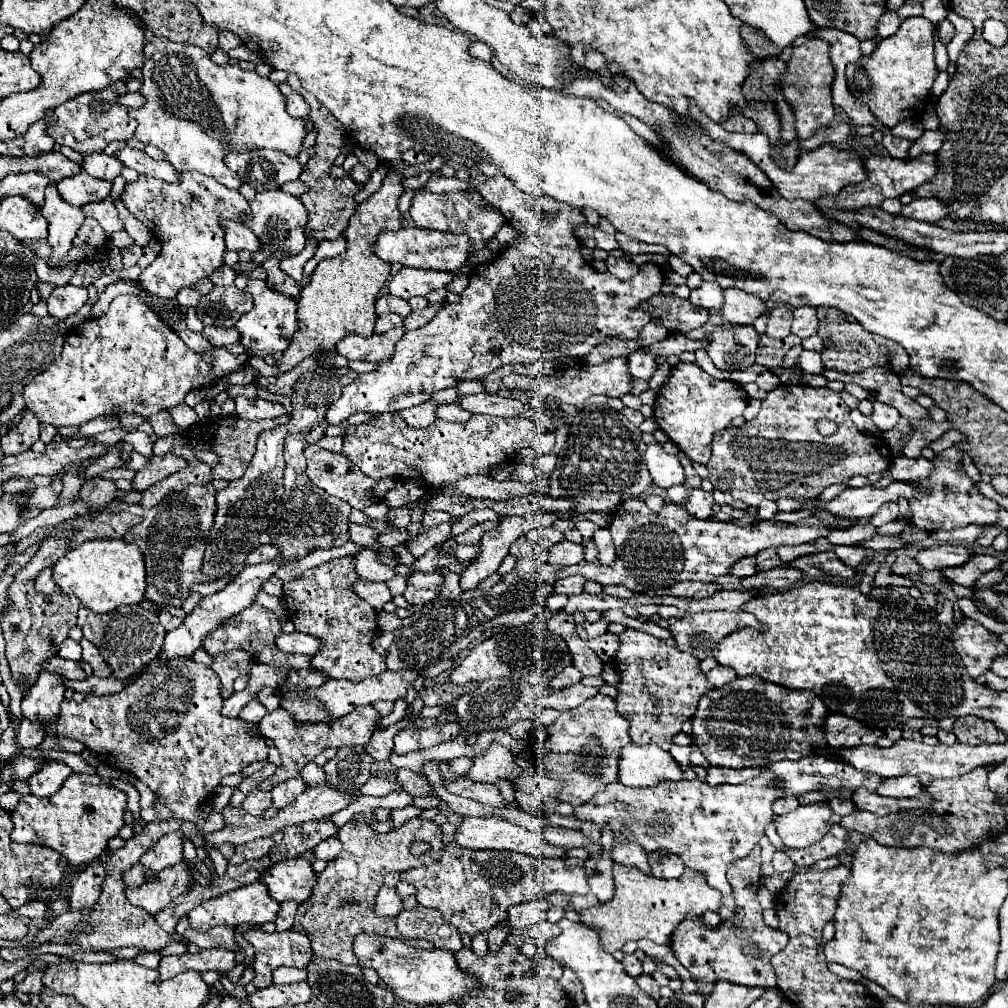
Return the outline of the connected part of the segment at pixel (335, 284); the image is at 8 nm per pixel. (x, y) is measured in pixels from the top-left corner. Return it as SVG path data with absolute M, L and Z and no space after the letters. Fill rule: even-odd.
M389 172L383 180L383 186L371 194L363 204L357 206L355 214L349 220L345 230L347 234L347 250L345 254L319 262L317 270L311 274L311 282L301 290L299 296L299 330L295 332L289 350L275 362L279 372L287 372L295 368L301 360L309 356L317 356L319 364L329 364L333 368L347 366L345 358L339 358L335 352L337 342L347 334L359 334L363 338L373 334L375 326L375 298L377 292L389 278L391 264L379 260L373 252L375 240L385 230L399 230L403 226L403 216L397 210L397 200L403 194L401 180L395 172ZM335 354L335 358L327 358Z

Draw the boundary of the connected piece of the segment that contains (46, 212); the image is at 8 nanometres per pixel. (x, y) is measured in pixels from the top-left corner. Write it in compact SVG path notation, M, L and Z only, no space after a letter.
M49 184L45 190L45 204L41 208L41 216L49 222L49 244L53 246L53 264L59 262L71 248L71 240L75 238L79 226L85 220L83 210L71 206L59 198L55 184Z

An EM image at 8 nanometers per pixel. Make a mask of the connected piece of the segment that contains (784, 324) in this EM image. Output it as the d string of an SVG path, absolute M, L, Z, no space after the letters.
M773 308L769 310L769 324L767 324L767 336L771 338L785 338L791 330L793 312L789 308Z

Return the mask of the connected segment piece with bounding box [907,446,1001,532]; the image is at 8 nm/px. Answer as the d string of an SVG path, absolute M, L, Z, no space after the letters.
M947 448L941 454L933 458L933 474L923 478L923 480L907 480L915 482L915 486L927 486L929 494L923 498L909 498L909 508L911 508L911 522L919 526L921 530L933 532L939 528L953 530L953 528L963 528L969 524L995 524L997 522L997 512L1001 506L989 498L985 498L975 482L965 474L963 470L963 452L959 448Z

